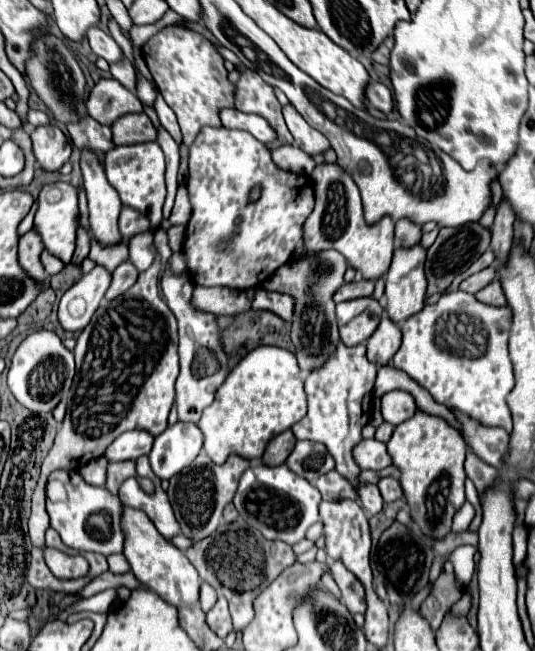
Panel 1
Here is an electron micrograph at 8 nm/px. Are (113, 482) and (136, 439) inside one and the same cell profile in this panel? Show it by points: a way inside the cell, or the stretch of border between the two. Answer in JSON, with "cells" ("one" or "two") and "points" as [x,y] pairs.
{"cells":"two","points":[[108,463],[129,460],[135,461]]}

